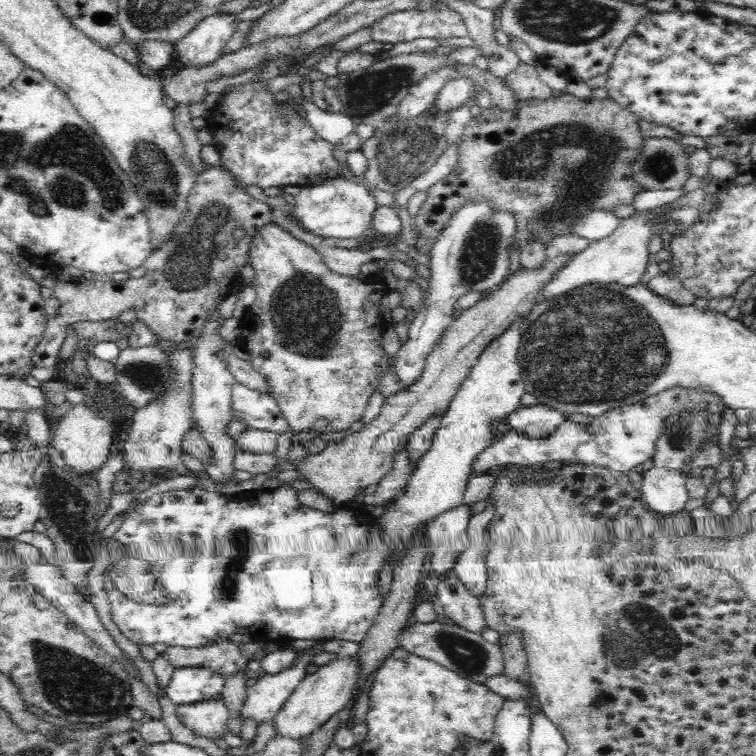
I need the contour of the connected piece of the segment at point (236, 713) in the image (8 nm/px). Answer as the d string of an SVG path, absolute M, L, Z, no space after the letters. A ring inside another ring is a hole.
M244 671L233 672L232 675L225 678L224 688L222 688L223 704L228 708L230 716L229 728L234 734L241 734L241 713L242 704L246 700L246 694L249 690L246 686L246 673Z

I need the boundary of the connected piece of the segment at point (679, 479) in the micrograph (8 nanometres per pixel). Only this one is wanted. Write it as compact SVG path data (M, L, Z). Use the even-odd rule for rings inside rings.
M653 467L643 471L642 476L639 492L652 512L662 516L678 516L686 512L690 495L681 471Z

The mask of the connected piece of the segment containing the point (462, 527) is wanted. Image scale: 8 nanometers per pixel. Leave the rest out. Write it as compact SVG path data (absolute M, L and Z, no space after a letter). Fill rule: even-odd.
M460 503L457 507L436 515L427 524L430 537L430 554L436 579L455 568L457 558L468 546L468 522L473 517L472 507Z

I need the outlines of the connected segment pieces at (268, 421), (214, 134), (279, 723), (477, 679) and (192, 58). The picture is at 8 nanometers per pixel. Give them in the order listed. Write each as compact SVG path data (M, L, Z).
M236 382L232 388L231 412L238 419L246 421L248 428L272 431L279 435L292 430L282 414L282 409L271 394L248 390L239 382Z
M269 80L250 81L248 84L230 86L230 90L224 91L222 100L211 108L206 115L206 130L210 132L212 143L220 154L219 163L222 168L233 174L238 184L244 188L256 186L260 190L266 188L311 187L322 184L327 180L340 178L342 167L335 158L335 150L344 152L340 143L331 144L324 141L310 126L307 118L298 113L298 110L279 102L269 90Z
M346 655L338 656L332 659L332 662L319 667L315 673L306 675L282 706L278 716L274 716L278 734L300 740L301 736L320 729L334 714L338 714L349 704L360 678L360 672L362 672L360 657Z
M434 622L431 624L416 623L412 628L403 630L399 636L399 646L416 656L433 660L450 669L470 682L487 686L492 676L504 675L504 663L499 645L486 642L479 633L472 633L457 625L449 626Z
M216 13L214 16L207 16L199 22L186 36L174 45L175 59L193 67L212 62L222 55L222 50L226 42L238 32L240 20L236 13Z

